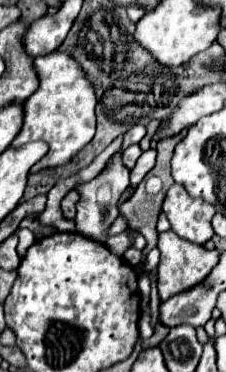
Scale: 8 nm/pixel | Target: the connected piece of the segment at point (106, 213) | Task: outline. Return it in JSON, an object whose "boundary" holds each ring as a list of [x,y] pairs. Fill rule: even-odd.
{"boundary":[[[117,151],[113,153],[111,161],[103,167],[103,171],[85,183],[77,183],[75,191],[81,195],[79,203],[77,203],[77,215],[75,215],[75,223],[77,223],[77,233],[81,235],[91,235],[91,239],[99,239],[101,243],[105,243],[103,233],[107,231],[107,227],[115,221],[115,217],[119,215],[117,209],[117,201],[121,197],[121,193],[129,187],[129,169],[123,163],[123,153]]]}

